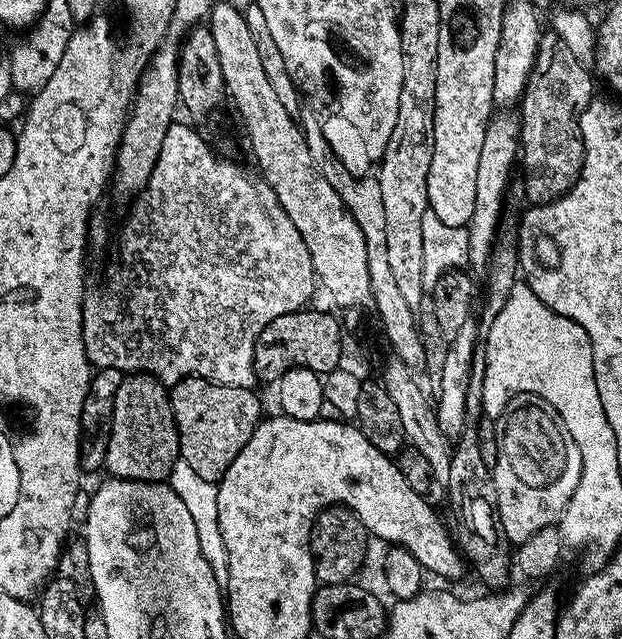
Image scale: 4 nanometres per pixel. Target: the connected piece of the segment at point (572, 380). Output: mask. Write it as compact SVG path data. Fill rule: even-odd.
M518 283L513 287L505 307L494 319L493 326L486 336L485 344L486 373L482 392L484 417L499 419L503 417L508 402L519 393L532 393L535 397L552 404L559 411L564 405L602 405L602 399L596 401L598 387L594 383L594 359L590 339L578 323L558 315L527 283Z

